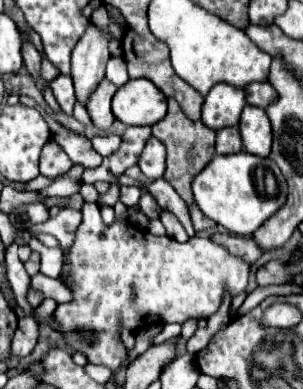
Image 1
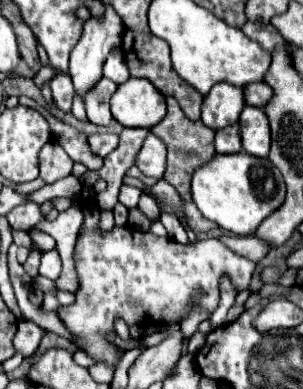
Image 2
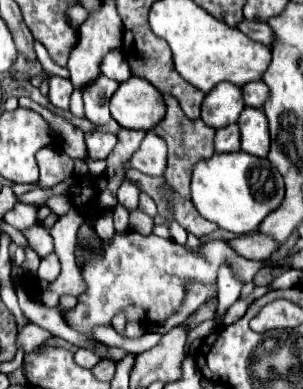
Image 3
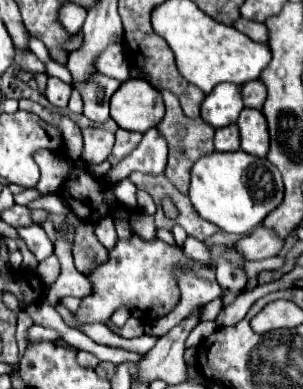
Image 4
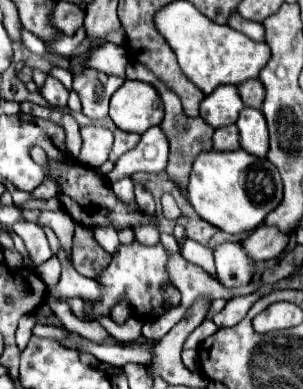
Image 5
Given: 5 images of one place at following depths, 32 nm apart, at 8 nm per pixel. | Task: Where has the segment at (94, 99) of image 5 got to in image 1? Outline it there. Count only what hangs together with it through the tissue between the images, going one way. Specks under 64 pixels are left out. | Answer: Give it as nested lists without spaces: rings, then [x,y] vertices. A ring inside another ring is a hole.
[[[102,80],[96,88],[96,92],[92,92],[92,100],[88,100],[88,114],[90,114],[90,120],[96,122],[98,128],[110,128],[112,122],[116,120],[112,110],[110,110],[110,100],[116,92],[116,86],[110,82],[110,80]]]

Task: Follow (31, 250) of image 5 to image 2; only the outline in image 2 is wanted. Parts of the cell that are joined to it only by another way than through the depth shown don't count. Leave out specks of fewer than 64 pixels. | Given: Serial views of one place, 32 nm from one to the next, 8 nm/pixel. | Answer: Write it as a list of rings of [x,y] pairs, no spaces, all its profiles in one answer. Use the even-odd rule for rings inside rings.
[[[36,228],[30,230],[28,234],[30,234],[30,240],[32,240],[32,244],[38,248],[40,254],[44,254],[44,252],[48,252],[48,250],[54,250],[56,242],[54,242],[54,238],[52,238],[50,234],[46,234],[46,232],[42,232],[42,230],[36,230]]]

